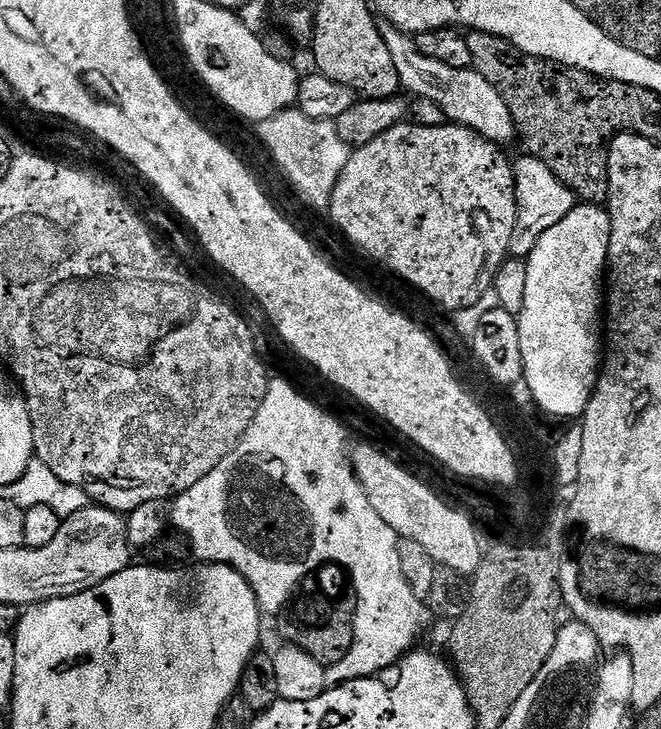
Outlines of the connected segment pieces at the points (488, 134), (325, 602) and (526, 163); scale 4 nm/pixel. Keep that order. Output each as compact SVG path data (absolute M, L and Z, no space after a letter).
M381 23L380 33L390 50L390 59L394 62L394 70L398 70L400 87L405 93L412 92L413 97L421 96L430 98L430 102L438 102L451 123L472 128L490 142L508 146L511 140L517 139L514 118L506 102L502 102L502 94L498 94L498 90L494 90L494 86L490 86L490 82L486 82L486 78L482 78L475 68L455 68L435 58L426 58L426 54L416 49L416 41L409 33L400 31L390 23Z
M317 578L300 581L293 591L292 599L288 601L281 612L280 620L281 641L291 647L300 648L310 654L322 665L331 666L352 649L352 619L356 617L356 593L351 587L340 584L324 584Z
M527 154L515 157L512 165L514 182L516 183L516 221L514 222L514 234L510 234L509 257L527 258L534 250L538 238L550 230L550 226L558 226L566 214L575 208L578 201L576 195L553 174L550 166L538 158Z

